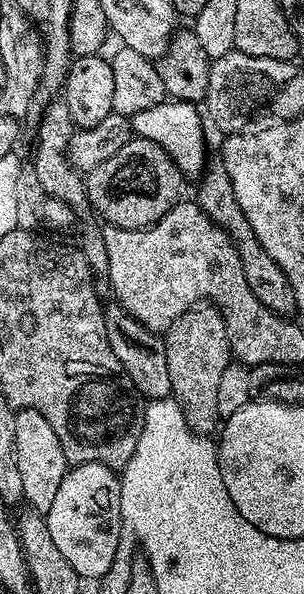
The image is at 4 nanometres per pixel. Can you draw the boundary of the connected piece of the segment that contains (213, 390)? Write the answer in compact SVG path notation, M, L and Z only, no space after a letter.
M207 301L197 303L182 317L172 320L163 341L166 365L170 368L171 398L182 409L186 425L195 435L211 436L222 419L218 413L218 384L226 365L234 359L222 313Z

